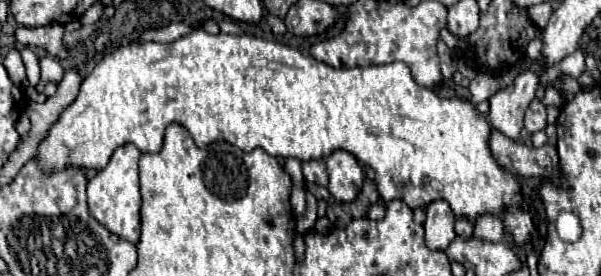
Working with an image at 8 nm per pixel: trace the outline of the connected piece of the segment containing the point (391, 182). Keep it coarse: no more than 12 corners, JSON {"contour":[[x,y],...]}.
{"contour":[[203,29],[129,43],[39,145],[349,151],[385,203],[443,199],[529,245],[491,123],[405,63],[333,69]]}

